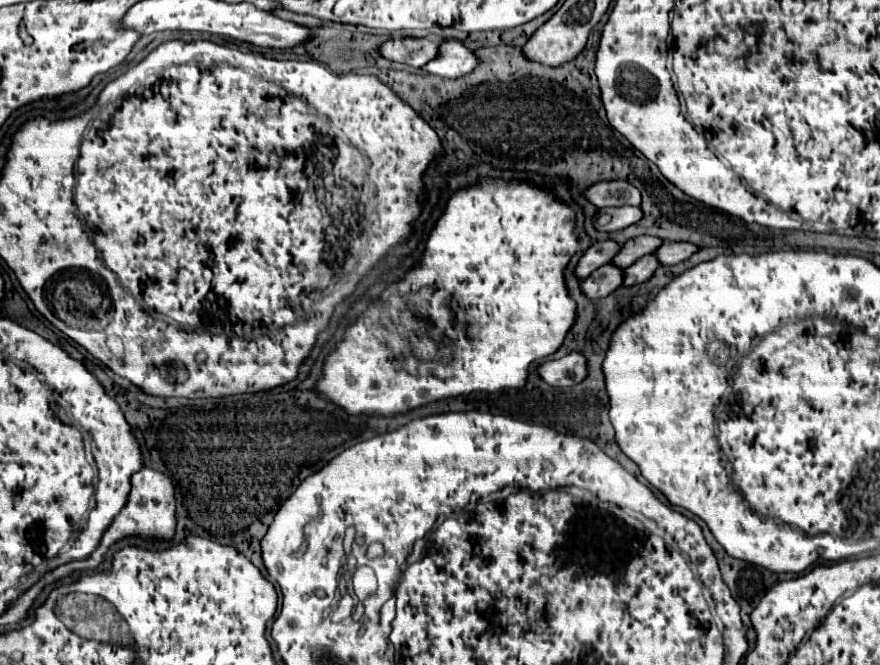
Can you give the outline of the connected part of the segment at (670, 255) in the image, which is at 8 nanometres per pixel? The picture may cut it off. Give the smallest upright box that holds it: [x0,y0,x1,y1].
[654,243,698,265]

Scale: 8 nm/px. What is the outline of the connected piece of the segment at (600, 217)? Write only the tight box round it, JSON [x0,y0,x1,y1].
[594,207,642,231]

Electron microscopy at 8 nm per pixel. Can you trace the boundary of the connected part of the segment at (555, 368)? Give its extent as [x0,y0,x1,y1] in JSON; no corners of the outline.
[538,353,586,387]

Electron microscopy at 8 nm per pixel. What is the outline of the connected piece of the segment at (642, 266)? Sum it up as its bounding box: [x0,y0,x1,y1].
[622,255,660,287]

